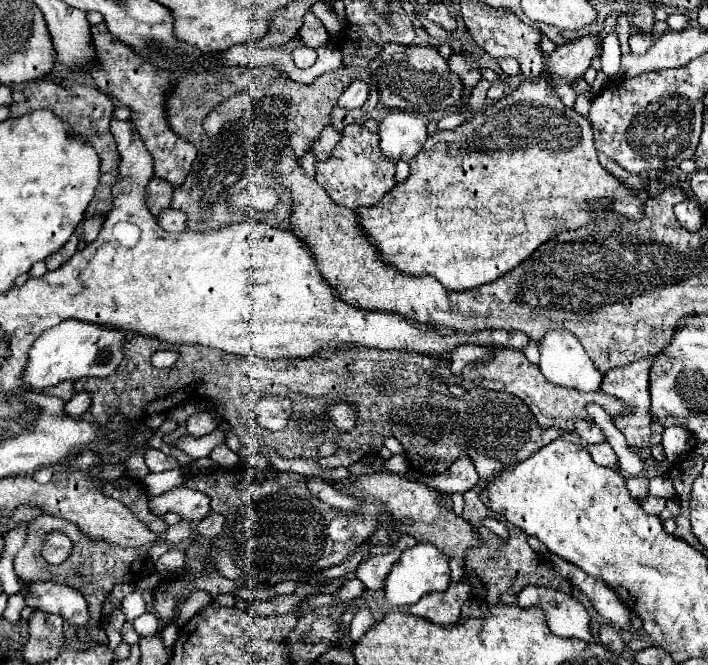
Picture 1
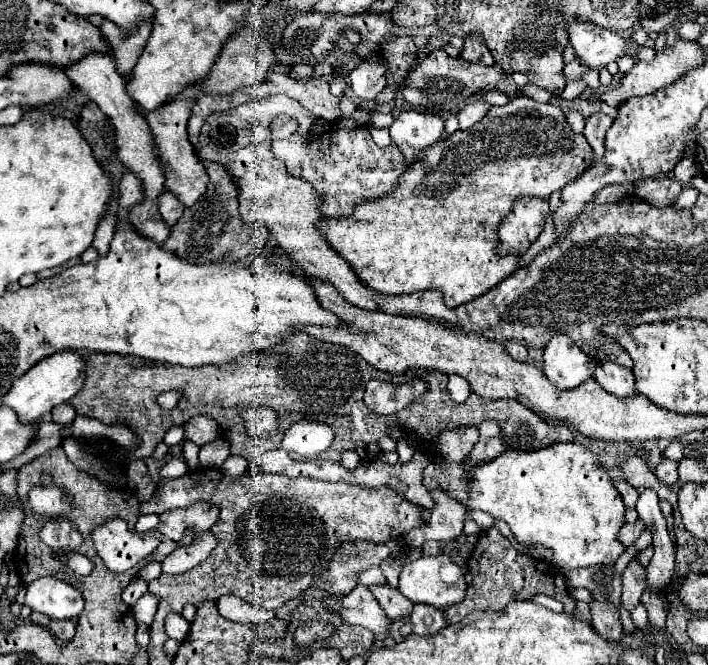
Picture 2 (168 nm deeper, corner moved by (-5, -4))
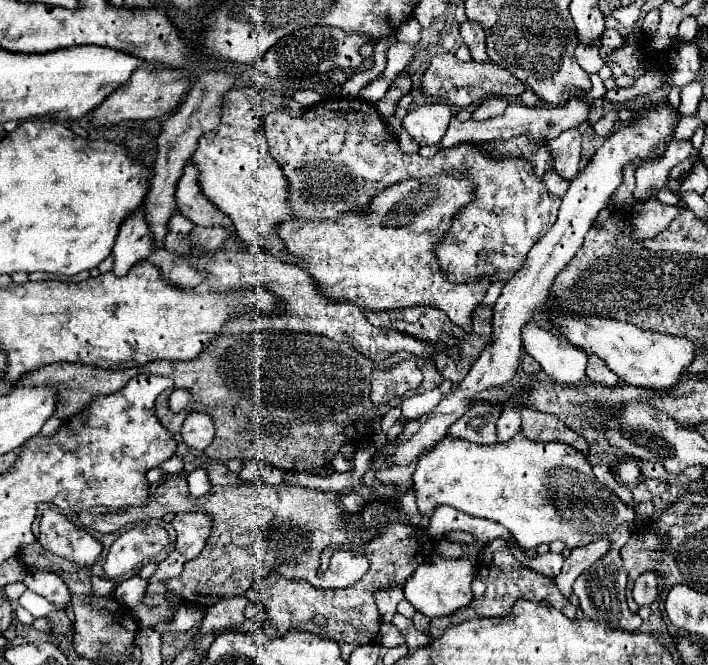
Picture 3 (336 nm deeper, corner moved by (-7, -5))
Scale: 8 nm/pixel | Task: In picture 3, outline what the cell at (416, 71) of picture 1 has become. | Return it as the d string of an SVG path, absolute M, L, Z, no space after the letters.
M453 53L433 57L431 65L423 75L423 93L435 97L437 101L447 101L455 107L469 107L481 99L481 95L501 95L501 97L519 97L527 91L527 85L521 83L507 69L497 67L495 63L477 63L477 61L459 61Z

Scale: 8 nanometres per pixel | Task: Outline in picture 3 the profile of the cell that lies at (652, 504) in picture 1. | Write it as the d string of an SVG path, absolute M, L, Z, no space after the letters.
M601 537L601 539L597 539L597 541L593 541L593 543L585 545L585 547L573 549L573 551L569 553L569 557L567 557L565 563L563 563L561 573L555 577L559 591L561 591L567 599L569 599L569 595L571 595L573 581L579 577L579 573L585 571L591 563L595 563L601 555L605 555L607 549L609 549L609 541L607 541L607 537Z

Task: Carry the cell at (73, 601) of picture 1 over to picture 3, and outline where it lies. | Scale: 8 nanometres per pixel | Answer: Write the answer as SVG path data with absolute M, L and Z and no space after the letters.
M35 569L35 571L27 573L23 583L27 585L27 589L35 591L37 595L45 597L47 601L51 601L55 605L71 603L71 591L57 573L51 573L47 569Z

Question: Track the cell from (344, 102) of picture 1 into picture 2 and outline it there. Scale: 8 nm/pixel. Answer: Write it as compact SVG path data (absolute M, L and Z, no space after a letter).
M363 60L351 70L349 80L355 96L359 100L373 100L385 88L387 66L381 60Z

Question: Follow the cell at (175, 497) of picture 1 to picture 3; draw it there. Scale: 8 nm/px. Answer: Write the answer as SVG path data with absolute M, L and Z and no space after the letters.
M179 513L171 521L173 529L177 531L177 543L175 549L189 561L195 559L201 549L205 547L205 541L211 533L211 517L203 513Z

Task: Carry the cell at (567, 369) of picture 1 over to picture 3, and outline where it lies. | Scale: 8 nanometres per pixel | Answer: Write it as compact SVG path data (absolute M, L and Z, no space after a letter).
M527 323L521 331L521 341L525 351L553 381L573 385L585 379L587 355L571 343L555 337L551 331L545 331L535 323Z

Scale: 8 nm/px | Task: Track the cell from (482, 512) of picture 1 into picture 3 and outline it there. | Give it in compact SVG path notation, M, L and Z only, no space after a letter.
M497 539L487 543L477 559L477 577L481 577L481 581L487 585L483 597L471 601L469 607L455 611L455 615L447 615L447 617L439 617L439 619L431 619L429 623L429 631L427 635L433 639L439 639L443 635L443 631L449 625L459 625L463 621L469 619L481 619L481 617L505 617L511 613L511 607L517 599L527 599L527 601L545 601L549 605L553 605L555 609L559 609L563 615L567 615L569 619L575 619L577 609L559 593L555 579L553 577L545 577L541 573L535 573L531 569L521 569L521 565L517 563L517 559L511 555L509 547L505 545L505 541Z

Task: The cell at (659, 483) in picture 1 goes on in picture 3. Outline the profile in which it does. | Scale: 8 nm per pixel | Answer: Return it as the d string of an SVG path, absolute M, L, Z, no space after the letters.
M623 523L619 525L611 535L609 535L609 541L611 541L611 549L607 551L607 555L603 555L599 561L595 561L589 569L585 569L575 585L573 585L573 593L579 597L579 607L581 611L593 619L593 621L599 621L603 625L609 625L611 629L625 629L625 631L635 631L641 627L641 617L637 613L631 613L627 603L625 603L625 585L627 585L627 571L621 563L621 557L619 557L619 549L625 545L625 541L629 539L633 531L633 525L631 523Z

